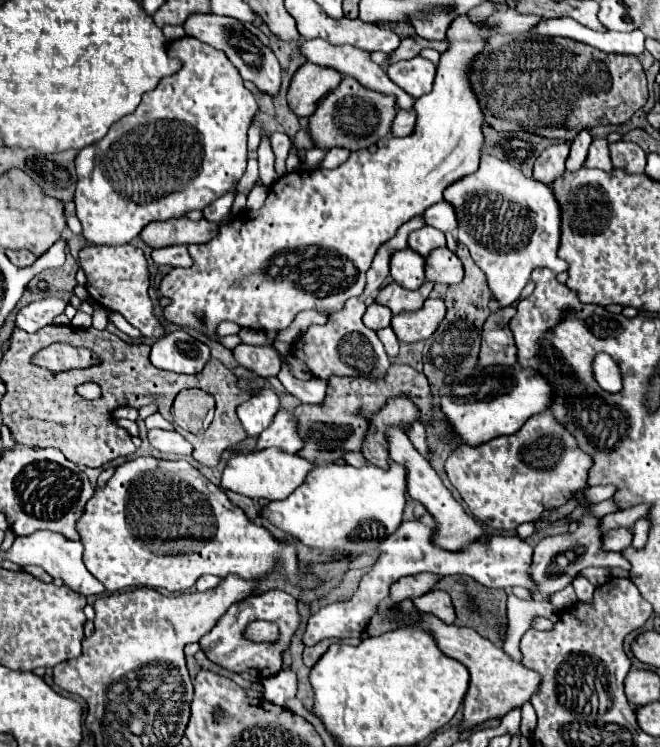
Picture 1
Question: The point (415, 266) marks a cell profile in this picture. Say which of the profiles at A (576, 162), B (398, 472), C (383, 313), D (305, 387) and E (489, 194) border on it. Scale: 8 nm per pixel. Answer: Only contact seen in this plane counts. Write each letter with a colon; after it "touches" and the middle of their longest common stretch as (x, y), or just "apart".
A: apart
B: apart
C: apart
D: apart
E: apart

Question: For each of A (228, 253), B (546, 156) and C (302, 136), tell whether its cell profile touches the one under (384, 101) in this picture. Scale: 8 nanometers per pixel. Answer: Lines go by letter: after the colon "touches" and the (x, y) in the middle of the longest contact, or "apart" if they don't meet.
A: touches (382, 138)
B: apart
C: touches (311, 136)

